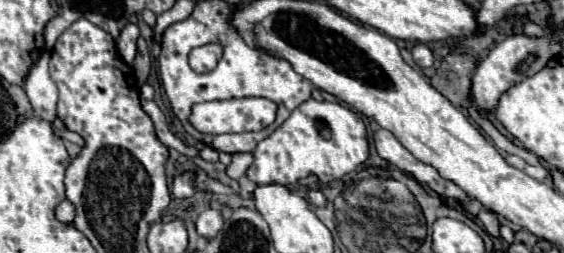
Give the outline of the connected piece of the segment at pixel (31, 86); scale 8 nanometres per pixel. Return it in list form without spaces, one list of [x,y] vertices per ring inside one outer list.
[[[43,54],[39,58],[39,62],[35,62],[35,66],[31,66],[31,70],[27,72],[27,78],[23,82],[23,88],[27,92],[27,98],[33,106],[33,110],[37,112],[37,116],[41,116],[47,122],[53,122],[57,116],[55,114],[57,86],[49,76],[47,62],[49,62],[49,54]]]

